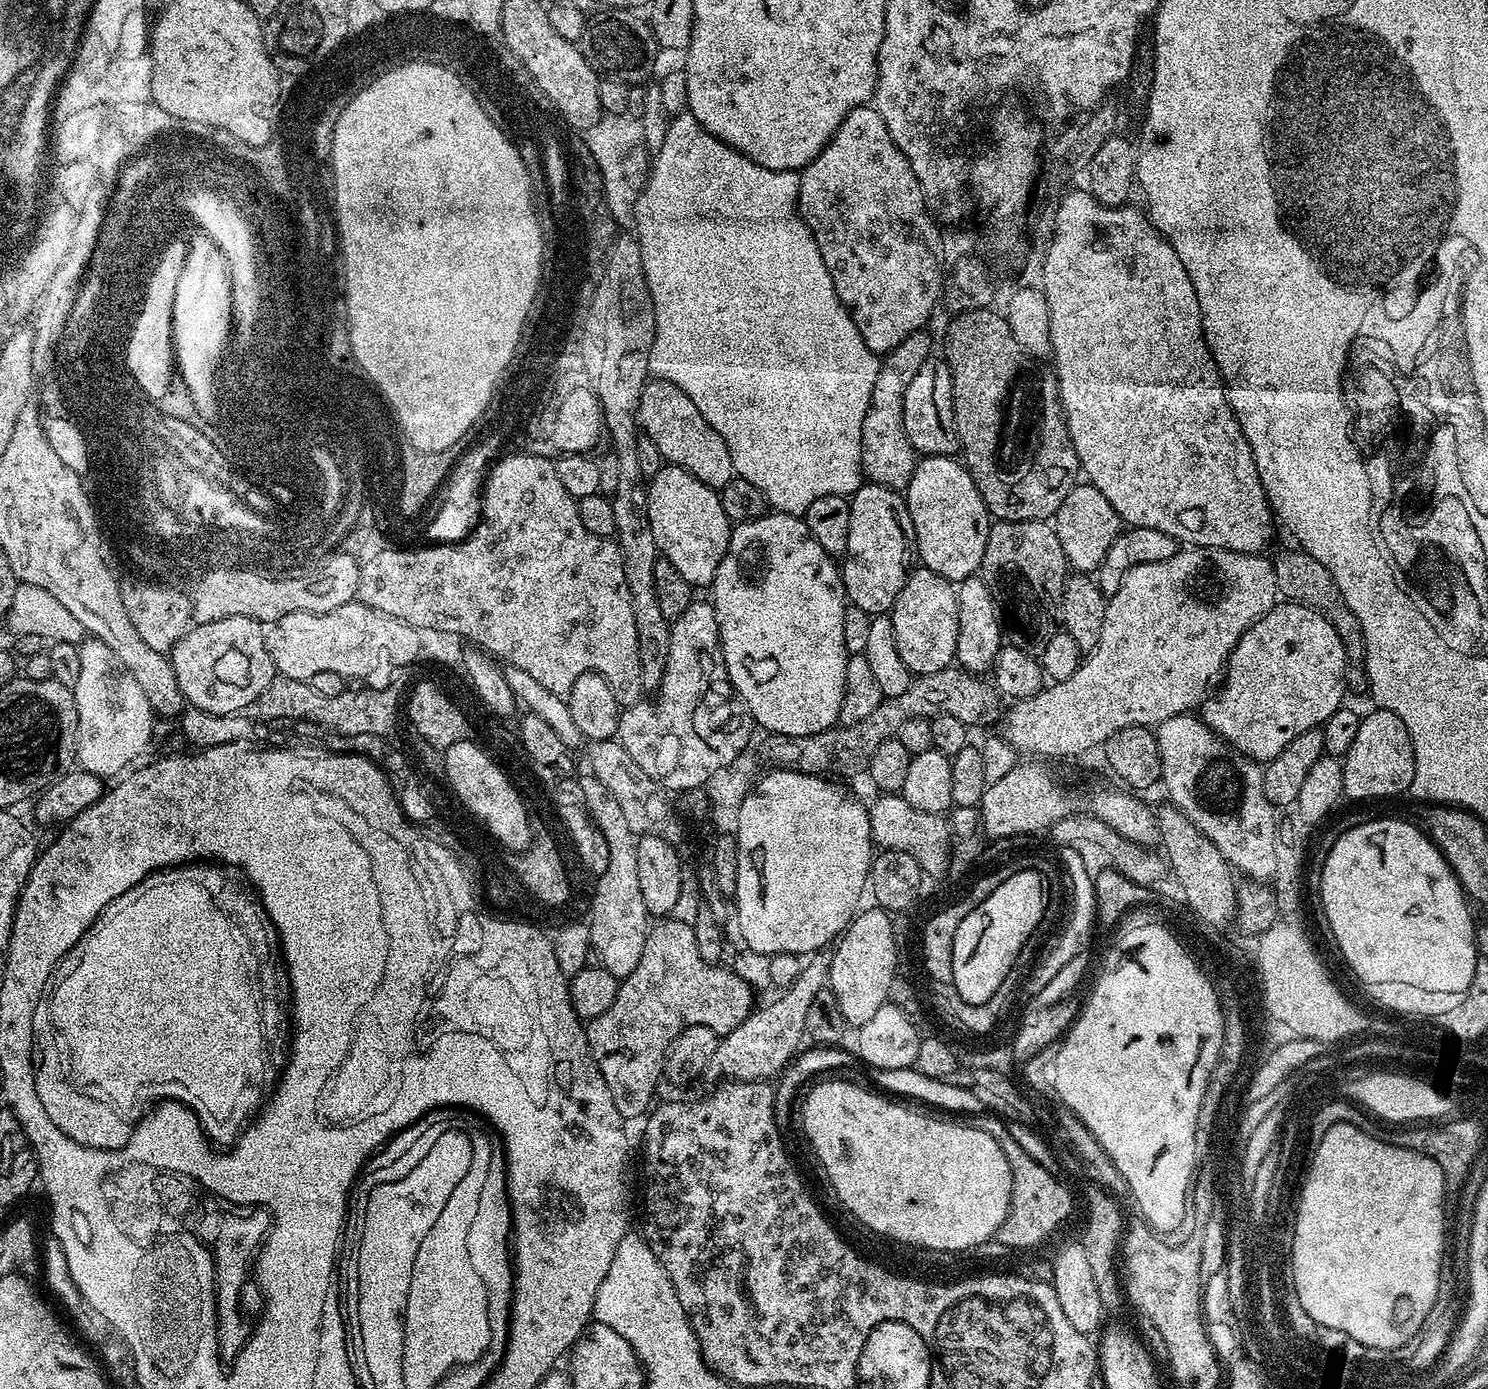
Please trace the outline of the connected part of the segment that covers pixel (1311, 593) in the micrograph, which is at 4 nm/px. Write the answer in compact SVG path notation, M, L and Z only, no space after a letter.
M1295 550L1296 552L1280 552L1272 560L1272 569L1276 575L1276 591L1287 603L1301 604L1326 618L1330 626L1334 626L1334 631L1338 633L1338 638L1342 638L1342 646L1346 650L1348 659L1348 669L1344 675L1347 687L1356 692L1360 692L1369 687L1368 674L1364 671L1364 635L1360 620L1354 618L1354 610L1350 610L1344 605L1342 590L1338 590L1338 582L1334 582L1334 574L1318 562L1309 552Z

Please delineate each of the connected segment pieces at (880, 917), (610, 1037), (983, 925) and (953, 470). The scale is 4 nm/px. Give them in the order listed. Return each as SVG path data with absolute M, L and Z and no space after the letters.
M879 906L871 907L865 907L853 916L852 923L844 929L831 949L832 961L828 967L827 987L831 989L836 1000L836 1008L848 1026L870 1022L874 1013L882 1005L889 1003L887 995L890 982L898 974L896 932L892 929L893 917Z
M664 918L653 923L648 930L646 946L642 946L642 958L629 976L619 981L617 997L605 1013L587 1021L588 1049L606 1082L612 1099L618 1106L618 1114L625 1120L643 1117L649 1111L646 1101L656 1092L656 1079L665 1075L664 1061L668 1047L688 1024L710 1026L716 1035L723 1038L733 1035L742 1026L746 1017L754 1011L752 988L736 972L708 964L698 954L693 925L680 919Z
M1037 871L1014 874L1002 886L986 898L976 910L962 918L962 926L958 926L958 934L954 934L954 974L951 987L966 1003L985 1004L995 995L999 987L1006 984L1008 971L1013 971L1019 961L1022 946L1030 939L1032 932L1037 931L1044 914L1046 903L1046 881Z
M952 456L923 457L917 463L913 476L909 480L906 499L916 535L919 563L934 574L953 582L967 580L969 576L977 575L982 558L986 554L990 517L982 494L978 494L978 486L974 486L974 478L970 478L968 469L963 463Z

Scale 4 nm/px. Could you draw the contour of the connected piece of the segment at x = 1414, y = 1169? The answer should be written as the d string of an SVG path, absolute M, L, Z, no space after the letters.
M1339 1124L1325 1127L1325 1137L1319 1142L1314 1166L1312 1167L1312 1180L1306 1181L1304 1192L1304 1213L1302 1213L1302 1227L1296 1235L1295 1256L1295 1285L1298 1298L1306 1313L1317 1324L1332 1327L1334 1330L1344 1331L1352 1339L1365 1344L1366 1347L1376 1347L1381 1350L1402 1349L1411 1341L1415 1341L1421 1334L1420 1327L1425 1327L1430 1308L1437 1306L1436 1295L1440 1292L1440 1259L1444 1256L1444 1175L1434 1162L1434 1158L1424 1156L1409 1148L1399 1148L1394 1142L1388 1144L1371 1136L1371 1131L1357 1128L1355 1124Z

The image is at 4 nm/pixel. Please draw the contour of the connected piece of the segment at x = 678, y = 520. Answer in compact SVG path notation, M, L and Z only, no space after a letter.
M665 463L658 470L658 474L648 480L648 513L659 555L669 560L674 570L678 570L678 574L682 574L682 578L686 578L686 582L692 585L693 589L707 589L718 574L718 566L726 554L733 530L733 525L726 518L726 510L722 510L719 491L698 482L694 474Z

